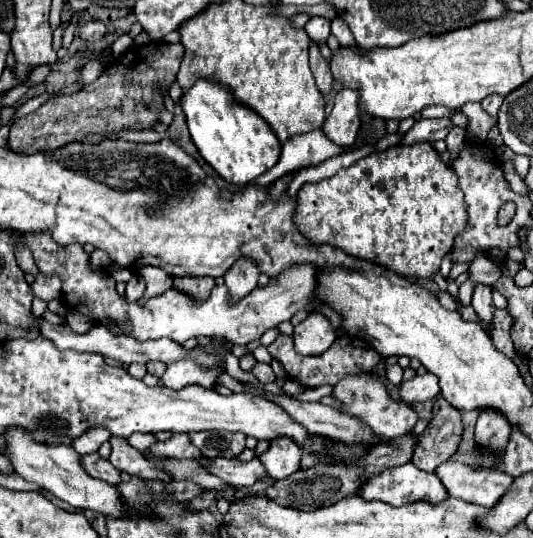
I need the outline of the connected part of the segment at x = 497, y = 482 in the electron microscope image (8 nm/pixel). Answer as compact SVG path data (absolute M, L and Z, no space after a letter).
M455 460L439 464L435 474L451 496L485 508L491 508L513 482L513 478L499 468L471 468Z

